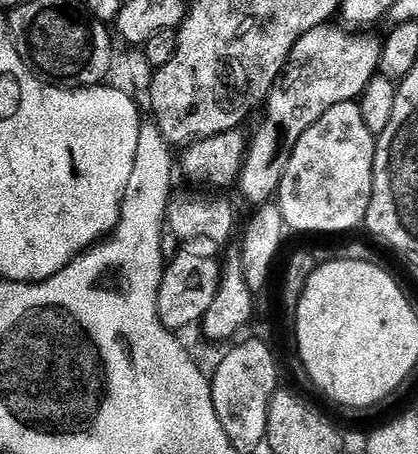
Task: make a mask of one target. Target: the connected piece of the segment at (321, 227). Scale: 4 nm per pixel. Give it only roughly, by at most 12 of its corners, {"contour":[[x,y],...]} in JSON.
{"contour":[[335,105],[294,147],[289,232],[340,235],[372,200],[377,136]]}

